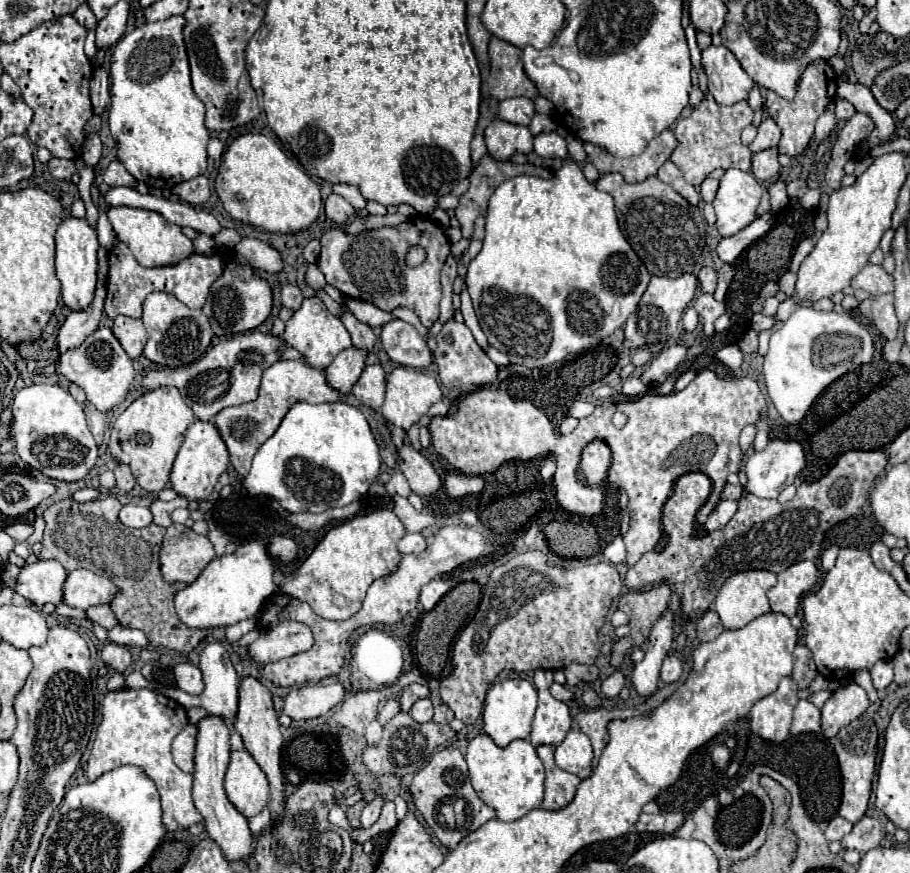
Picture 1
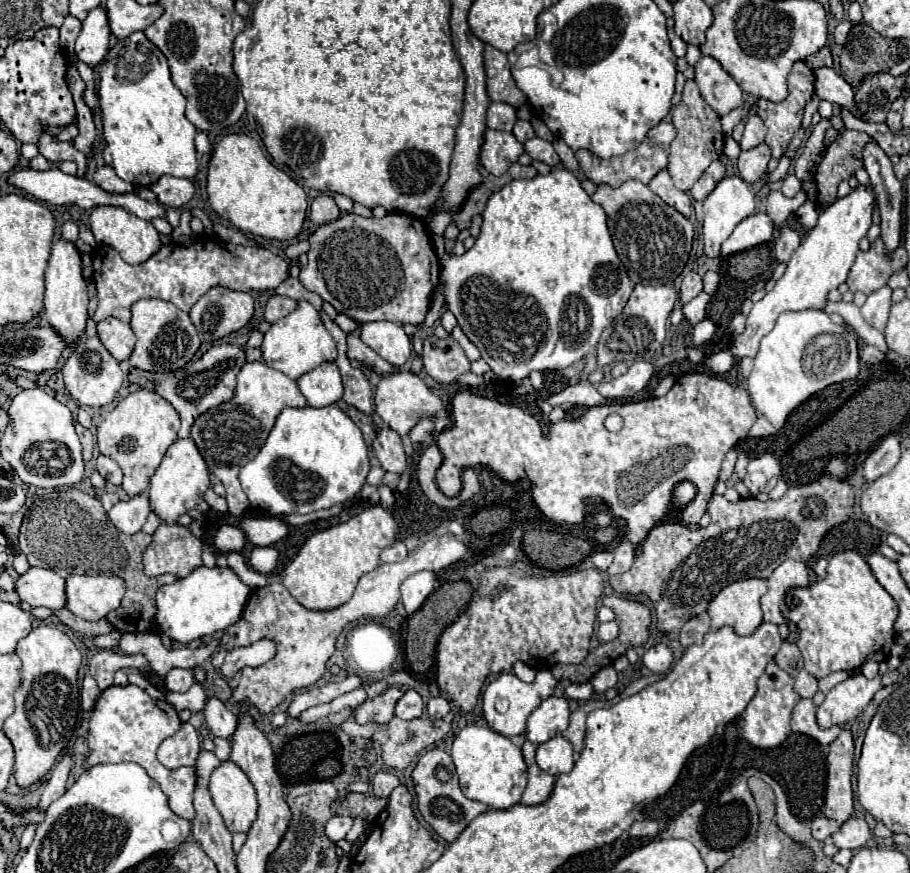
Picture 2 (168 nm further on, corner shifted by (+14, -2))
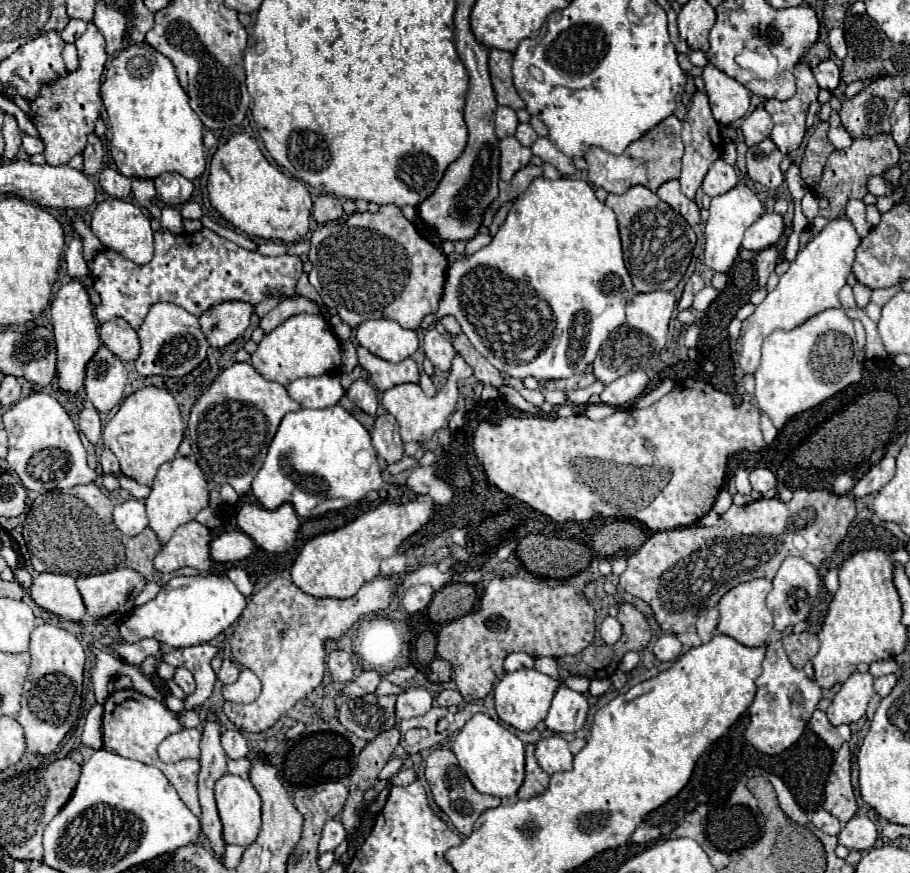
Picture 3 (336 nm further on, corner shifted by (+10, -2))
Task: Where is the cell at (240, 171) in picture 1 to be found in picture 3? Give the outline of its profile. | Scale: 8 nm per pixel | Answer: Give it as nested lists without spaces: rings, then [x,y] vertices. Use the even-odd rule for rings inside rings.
[[[247,133],[233,135],[215,151],[207,189],[211,205],[249,237],[275,241],[281,239],[285,243],[293,243],[303,239],[309,231],[309,213],[313,202],[307,187],[273,167],[263,157],[257,141]]]

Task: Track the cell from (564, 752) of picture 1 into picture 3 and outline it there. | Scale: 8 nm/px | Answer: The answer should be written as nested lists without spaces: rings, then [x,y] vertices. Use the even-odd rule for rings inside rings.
[[[549,735],[543,737],[537,743],[535,751],[539,767],[547,773],[559,773],[559,771],[571,771],[573,769],[573,753],[569,751],[567,741],[561,735]]]

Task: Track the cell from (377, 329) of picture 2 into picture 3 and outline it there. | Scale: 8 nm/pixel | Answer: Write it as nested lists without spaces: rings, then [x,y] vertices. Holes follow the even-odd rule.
[[[391,319],[361,323],[357,327],[355,339],[373,355],[391,363],[399,363],[411,357],[419,345],[415,331],[407,331],[397,321]]]

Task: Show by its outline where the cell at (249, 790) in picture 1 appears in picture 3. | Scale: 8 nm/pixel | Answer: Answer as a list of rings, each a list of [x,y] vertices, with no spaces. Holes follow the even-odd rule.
[[[225,773],[215,783],[215,799],[219,817],[223,823],[223,839],[227,845],[241,845],[247,847],[257,839],[257,833],[261,829],[261,797],[255,791],[253,783],[249,779],[243,779],[239,775]]]

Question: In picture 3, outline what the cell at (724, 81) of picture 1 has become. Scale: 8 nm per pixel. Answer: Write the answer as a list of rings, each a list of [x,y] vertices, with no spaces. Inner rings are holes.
[[[711,63],[703,69],[701,77],[705,81],[705,93],[709,95],[713,117],[719,121],[719,125],[731,125],[747,113],[751,93],[741,83]]]

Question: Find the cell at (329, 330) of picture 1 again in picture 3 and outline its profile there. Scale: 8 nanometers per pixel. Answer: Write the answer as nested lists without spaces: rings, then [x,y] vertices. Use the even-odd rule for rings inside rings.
[[[301,313],[301,315],[289,317],[285,323],[281,323],[277,329],[273,329],[263,337],[257,351],[251,355],[251,365],[265,379],[277,381],[281,385],[291,385],[295,379],[301,379],[301,377],[335,373],[341,367],[339,339],[331,331],[323,315]]]

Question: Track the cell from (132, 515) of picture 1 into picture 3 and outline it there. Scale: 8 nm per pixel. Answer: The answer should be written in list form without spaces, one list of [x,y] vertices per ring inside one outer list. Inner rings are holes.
[[[127,499],[121,505],[117,505],[113,511],[113,519],[115,525],[129,537],[139,535],[149,523],[145,513],[145,503],[139,499]]]

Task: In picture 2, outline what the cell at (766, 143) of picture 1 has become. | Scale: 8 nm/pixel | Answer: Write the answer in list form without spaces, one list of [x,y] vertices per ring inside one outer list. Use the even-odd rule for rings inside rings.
[[[751,115],[745,123],[745,131],[743,131],[743,139],[741,139],[741,149],[747,151],[751,147],[757,147],[763,143],[767,133],[767,127],[763,125],[763,121],[759,119],[759,115]]]

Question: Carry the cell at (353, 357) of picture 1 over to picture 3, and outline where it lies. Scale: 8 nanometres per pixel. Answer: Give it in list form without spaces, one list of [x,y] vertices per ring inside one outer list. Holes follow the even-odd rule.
[[[325,373],[319,377],[297,379],[287,387],[289,395],[307,409],[325,409],[337,405],[345,395],[339,373]]]

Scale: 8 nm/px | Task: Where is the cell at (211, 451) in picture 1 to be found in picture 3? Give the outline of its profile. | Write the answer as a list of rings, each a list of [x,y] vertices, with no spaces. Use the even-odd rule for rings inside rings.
[[[175,457],[173,461],[167,461],[159,467],[157,477],[151,487],[151,495],[145,499],[147,507],[147,517],[149,517],[149,527],[159,535],[161,543],[167,543],[173,535],[173,531],[179,525],[185,525],[195,519],[195,515],[205,509],[209,503],[209,489],[207,489],[207,479],[193,463],[193,457]]]

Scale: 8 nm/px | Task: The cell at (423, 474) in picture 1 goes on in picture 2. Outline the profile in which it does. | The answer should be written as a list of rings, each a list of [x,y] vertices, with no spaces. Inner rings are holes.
[[[381,427],[371,447],[385,471],[393,471],[393,473],[401,475],[407,469],[407,457],[403,451],[401,437],[393,429]]]

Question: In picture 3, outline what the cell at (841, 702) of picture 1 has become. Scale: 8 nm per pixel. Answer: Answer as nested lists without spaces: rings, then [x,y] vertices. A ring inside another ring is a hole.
[[[853,673],[839,689],[839,693],[833,697],[827,717],[833,725],[843,723],[855,723],[859,721],[865,711],[867,703],[873,697],[873,677],[871,673]]]

